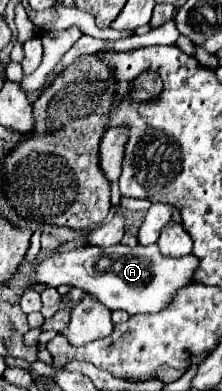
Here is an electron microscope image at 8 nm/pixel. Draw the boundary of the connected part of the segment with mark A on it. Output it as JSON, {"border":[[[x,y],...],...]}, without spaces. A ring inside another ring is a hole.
{"border":[[[110,246],[106,250],[102,248],[74,248],[68,252],[56,252],[42,262],[34,264],[32,284],[44,284],[46,288],[56,288],[60,284],[76,286],[88,294],[92,294],[96,300],[100,300],[110,310],[124,310],[128,314],[140,314],[140,312],[158,312],[166,306],[170,300],[170,294],[174,290],[180,290],[182,286],[190,284],[190,274],[194,274],[194,266],[198,266],[198,260],[188,254],[182,258],[170,258],[162,256],[158,246]],[[100,256],[108,256],[112,260],[112,268],[106,272],[96,270],[96,262]]]}

